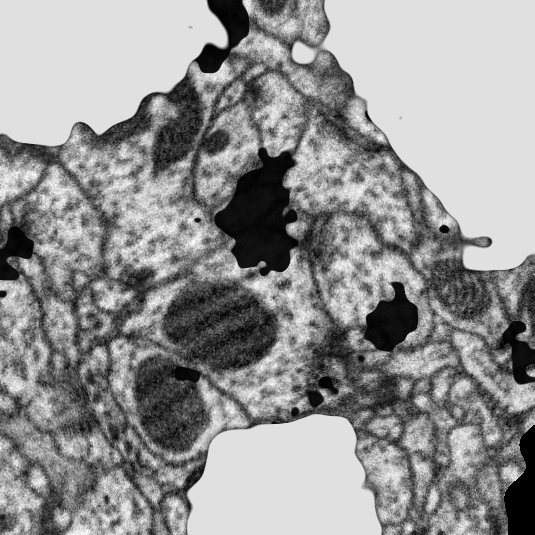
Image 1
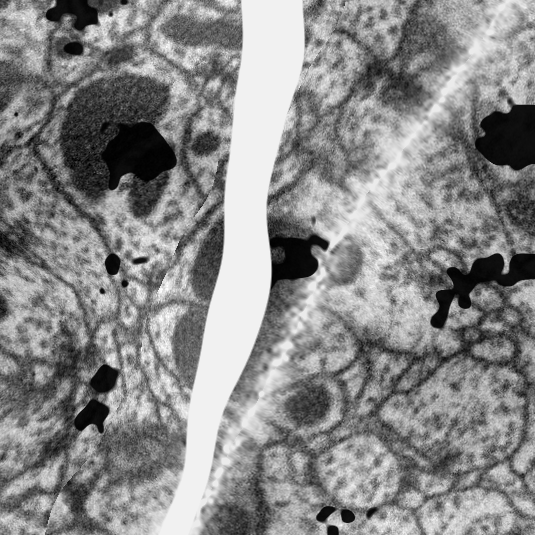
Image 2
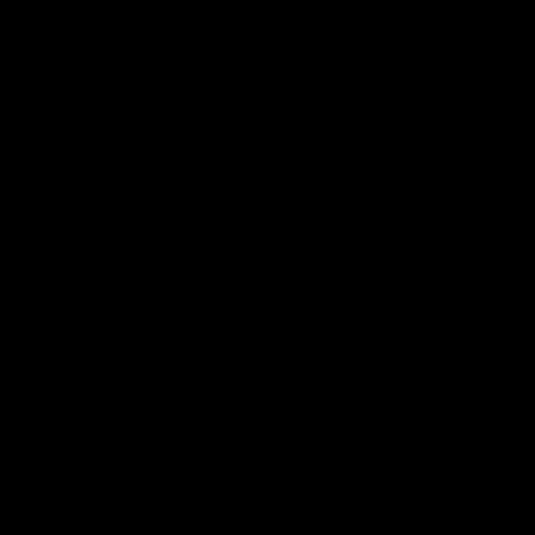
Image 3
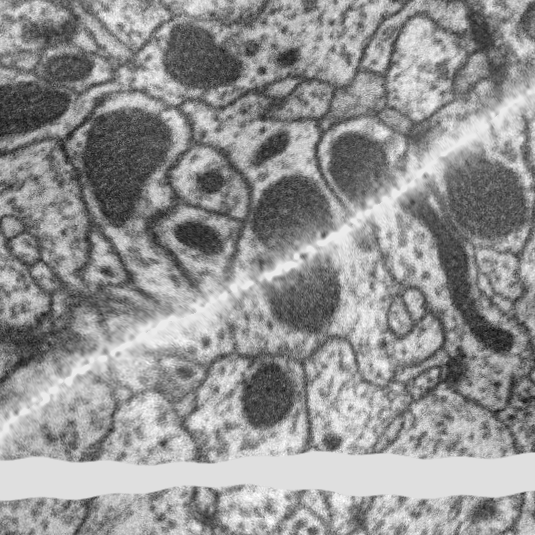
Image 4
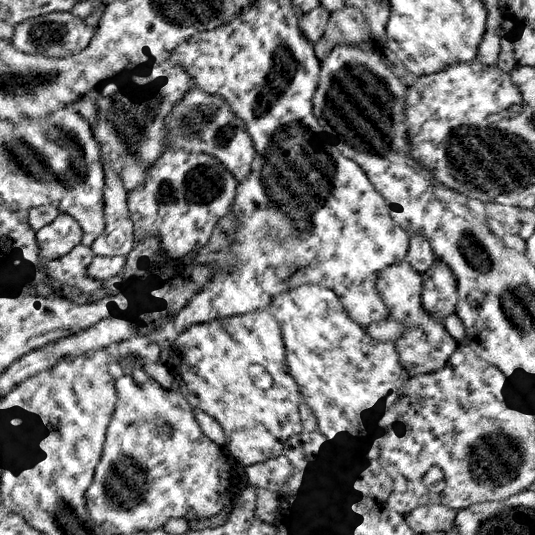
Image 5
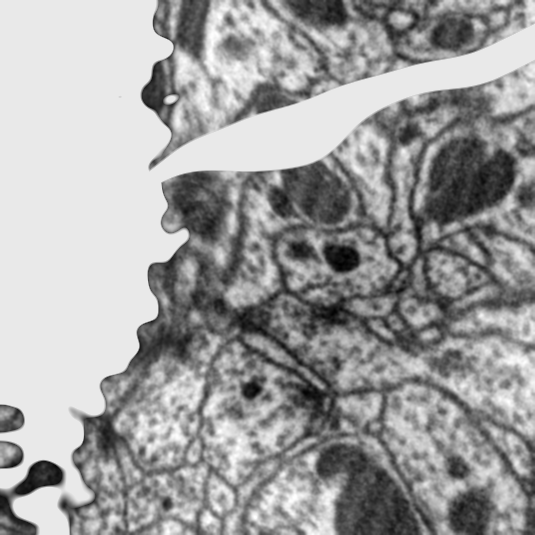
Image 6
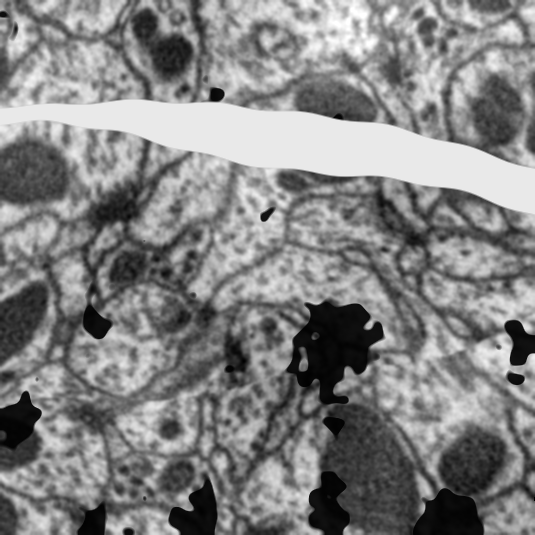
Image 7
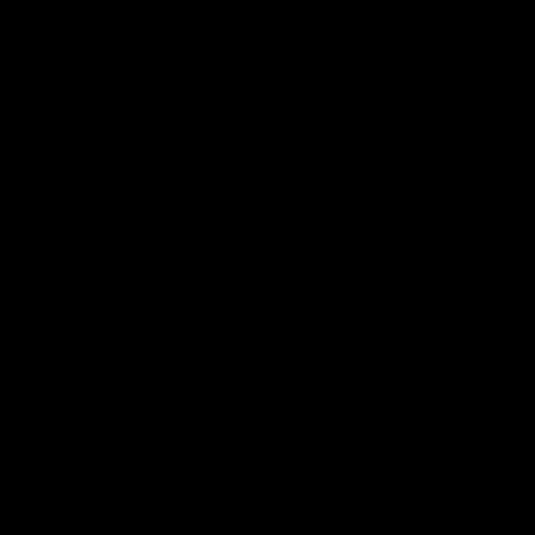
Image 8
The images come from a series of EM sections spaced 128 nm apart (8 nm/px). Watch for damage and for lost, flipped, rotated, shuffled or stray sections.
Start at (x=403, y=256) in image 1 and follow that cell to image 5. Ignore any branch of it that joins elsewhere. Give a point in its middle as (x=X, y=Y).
(x=513, y=319)

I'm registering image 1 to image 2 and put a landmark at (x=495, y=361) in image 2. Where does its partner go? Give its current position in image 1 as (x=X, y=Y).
(x=392, y=433)

